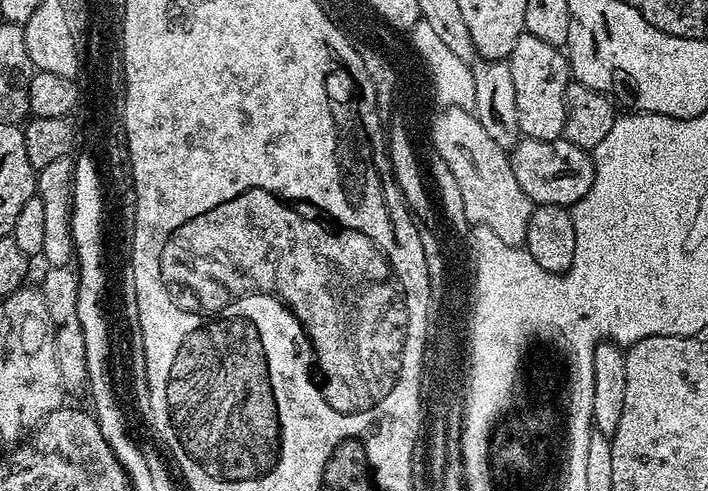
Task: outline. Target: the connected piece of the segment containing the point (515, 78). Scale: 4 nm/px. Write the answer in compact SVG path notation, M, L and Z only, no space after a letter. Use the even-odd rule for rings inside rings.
M524 32L508 55L510 79L514 82L514 106L518 112L521 137L530 140L558 140L566 126L566 90L570 83L567 55L557 45L542 42L534 34Z

